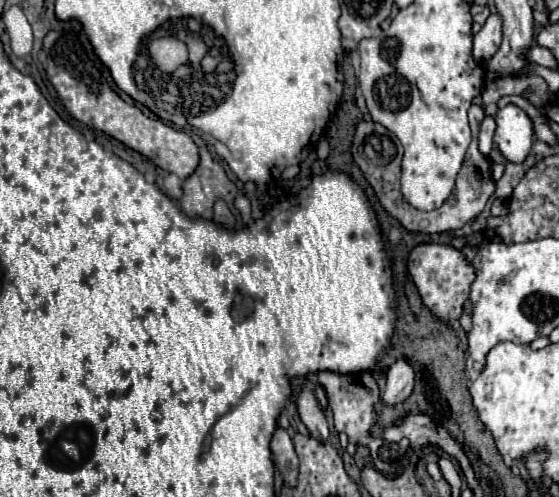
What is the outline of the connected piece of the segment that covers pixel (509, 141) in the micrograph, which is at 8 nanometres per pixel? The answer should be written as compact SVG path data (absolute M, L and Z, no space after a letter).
M505 105L495 115L495 145L511 163L523 163L533 145L533 121L517 105Z

